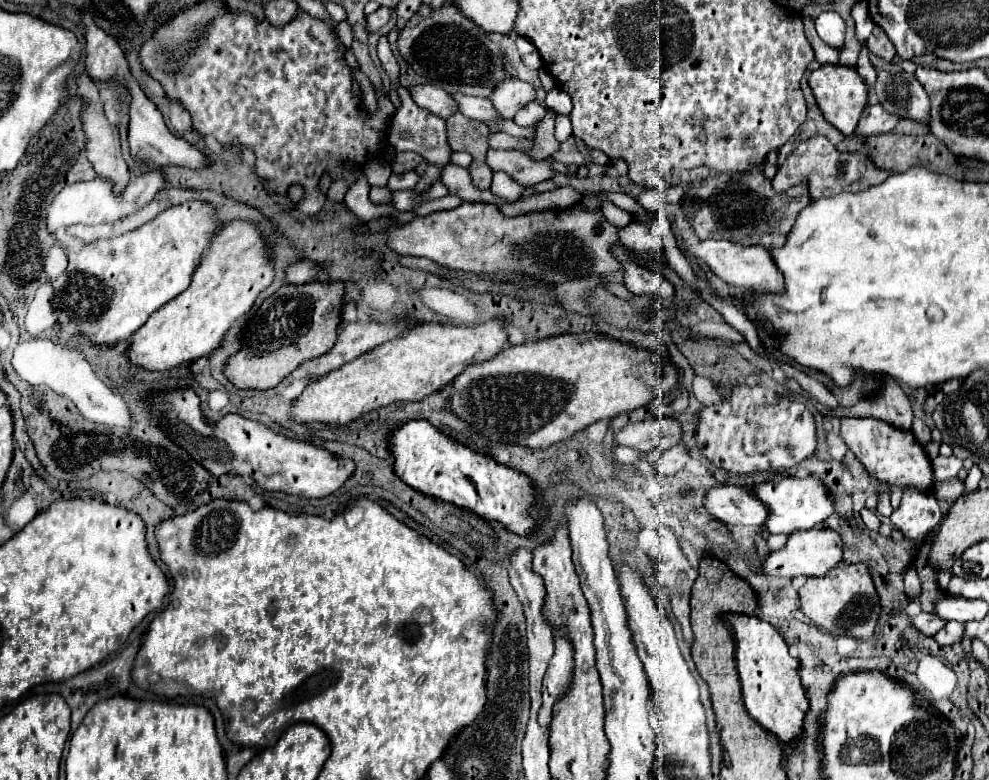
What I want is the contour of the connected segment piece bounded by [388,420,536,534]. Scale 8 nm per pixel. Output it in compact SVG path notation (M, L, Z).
M410 420L388 434L388 450L394 458L396 476L414 490L432 498L452 502L486 520L496 520L516 534L530 534L536 524L536 494L532 482L460 442L452 440L428 420Z

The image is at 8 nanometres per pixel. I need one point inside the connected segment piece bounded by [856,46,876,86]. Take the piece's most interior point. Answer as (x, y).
(864, 66)

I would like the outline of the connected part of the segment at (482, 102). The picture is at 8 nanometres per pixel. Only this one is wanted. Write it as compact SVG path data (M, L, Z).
M454 94L454 100L460 106L460 112L472 120L484 122L484 124L492 124L494 120L500 120L500 114L496 112L496 108L492 108L492 102L488 98L474 98L474 96L462 96L462 94Z

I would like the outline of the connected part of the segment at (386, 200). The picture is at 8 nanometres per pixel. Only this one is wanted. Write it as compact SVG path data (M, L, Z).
M371 187L369 192L369 198L375 204L386 204L388 206L393 206L392 194L387 187Z

